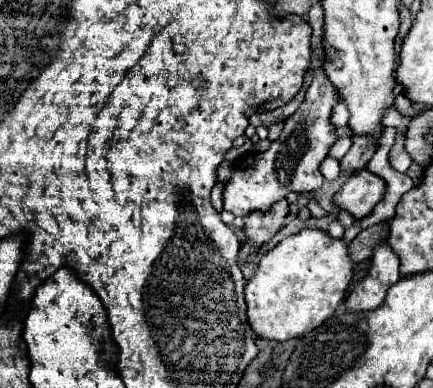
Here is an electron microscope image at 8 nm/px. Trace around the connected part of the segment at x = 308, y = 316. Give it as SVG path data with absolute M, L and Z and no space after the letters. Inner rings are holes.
M304 228L298 234L284 238L274 250L262 256L254 276L248 280L244 290L248 304L248 322L260 338L284 342L296 336L304 336L306 332L312 332L314 328L324 324L330 316L334 316L334 312L338 310L340 302L346 296L352 276L354 276L354 260L350 244L338 242L338 238L332 238L324 230Z

